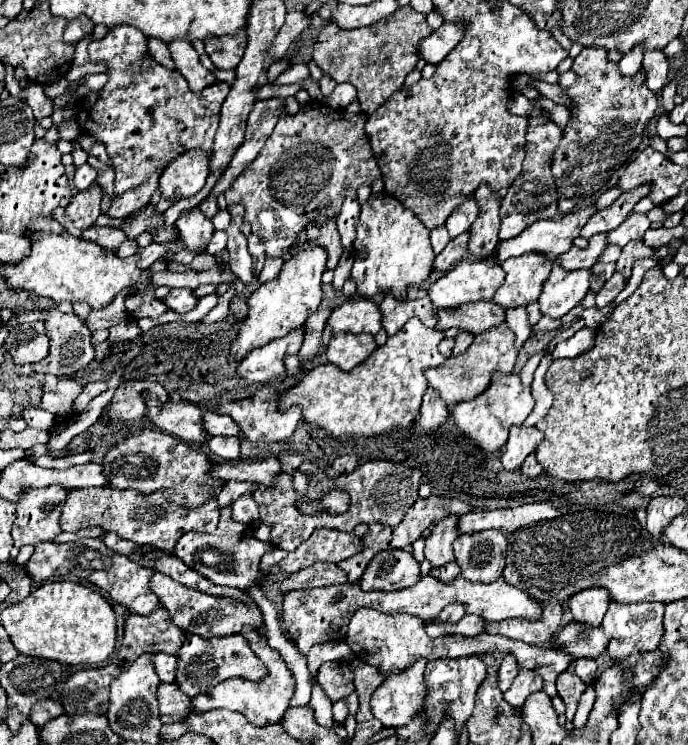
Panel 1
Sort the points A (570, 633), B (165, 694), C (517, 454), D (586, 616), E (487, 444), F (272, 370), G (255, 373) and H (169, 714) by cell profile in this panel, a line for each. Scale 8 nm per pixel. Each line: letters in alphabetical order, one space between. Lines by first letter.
A
B H
C
D
E
F G

